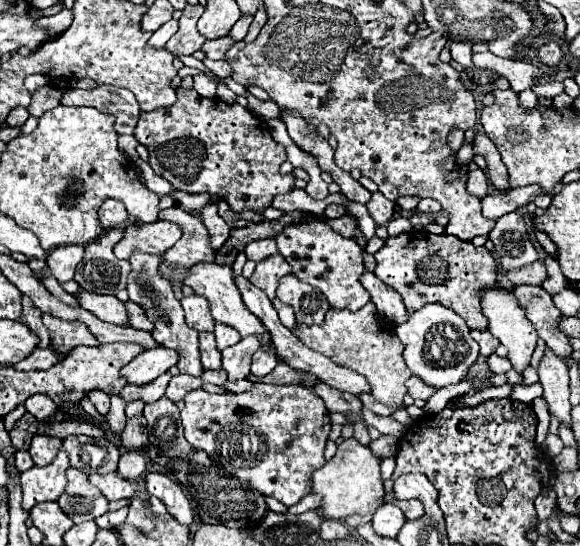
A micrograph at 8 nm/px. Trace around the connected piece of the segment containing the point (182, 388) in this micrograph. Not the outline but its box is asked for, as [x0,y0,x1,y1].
[167,375,201,403]

